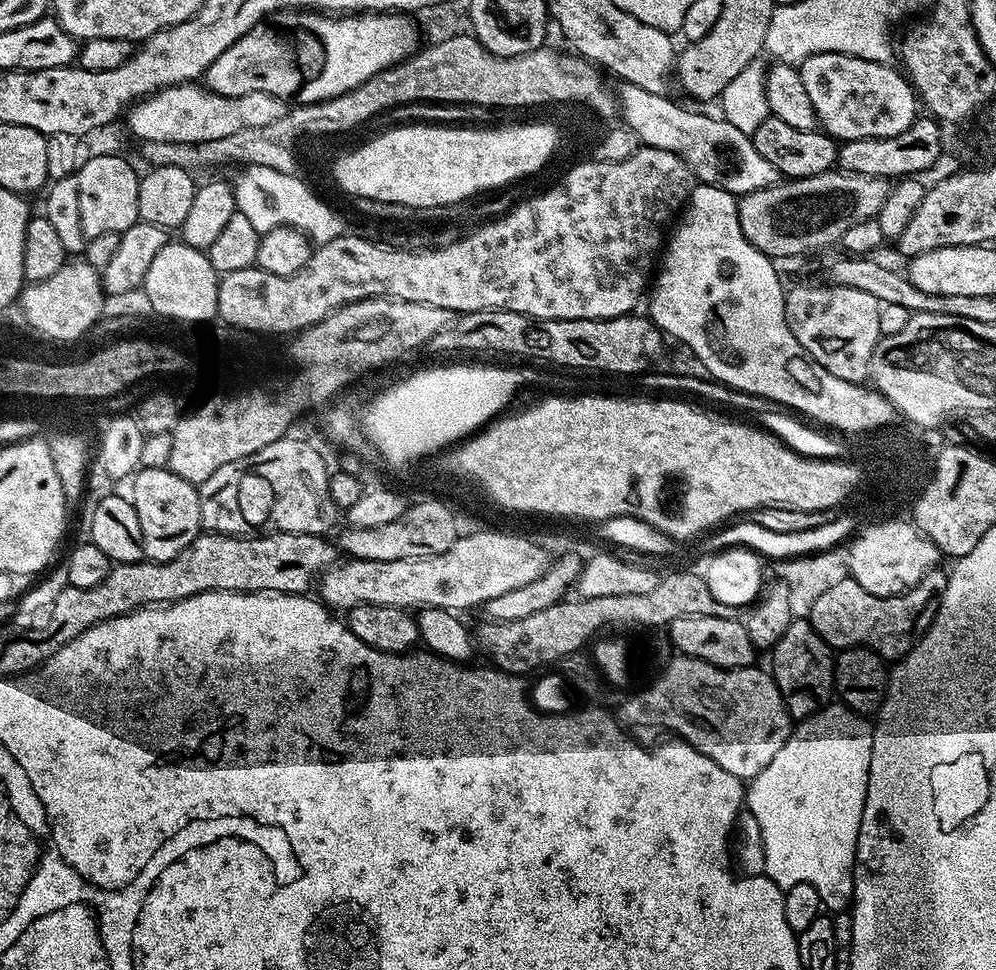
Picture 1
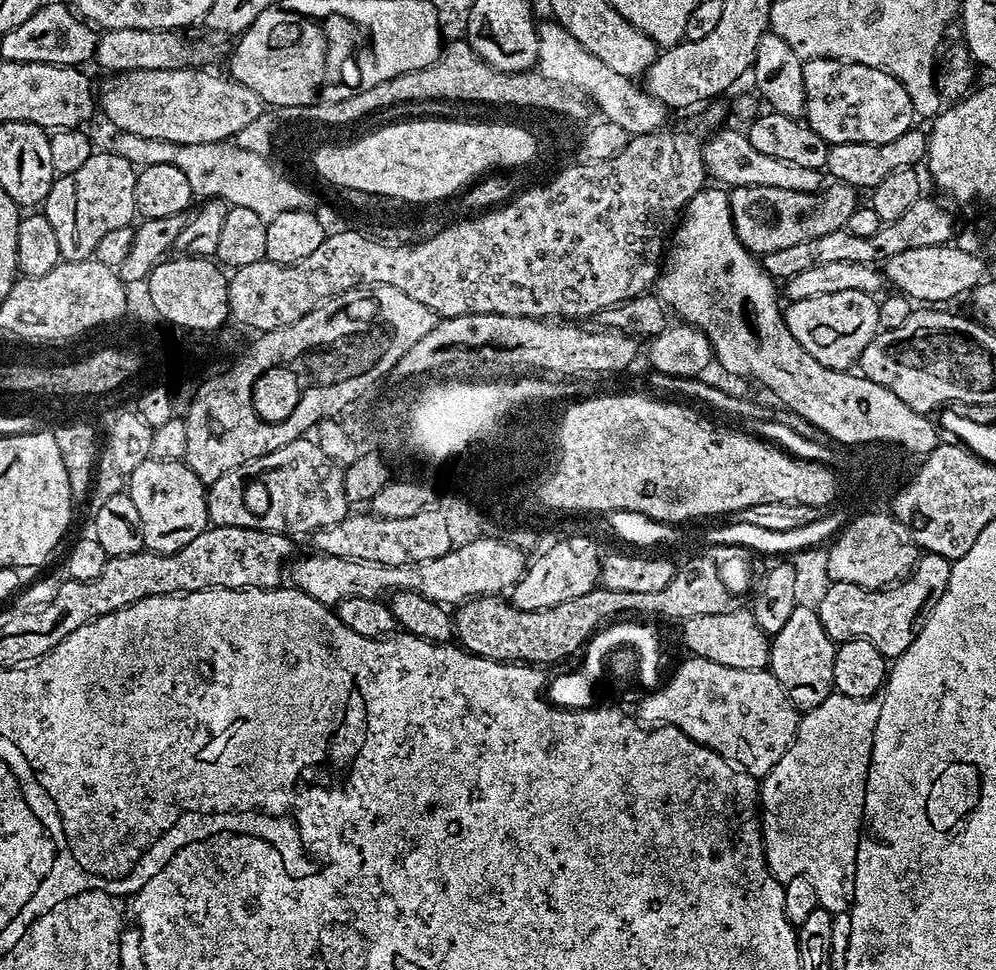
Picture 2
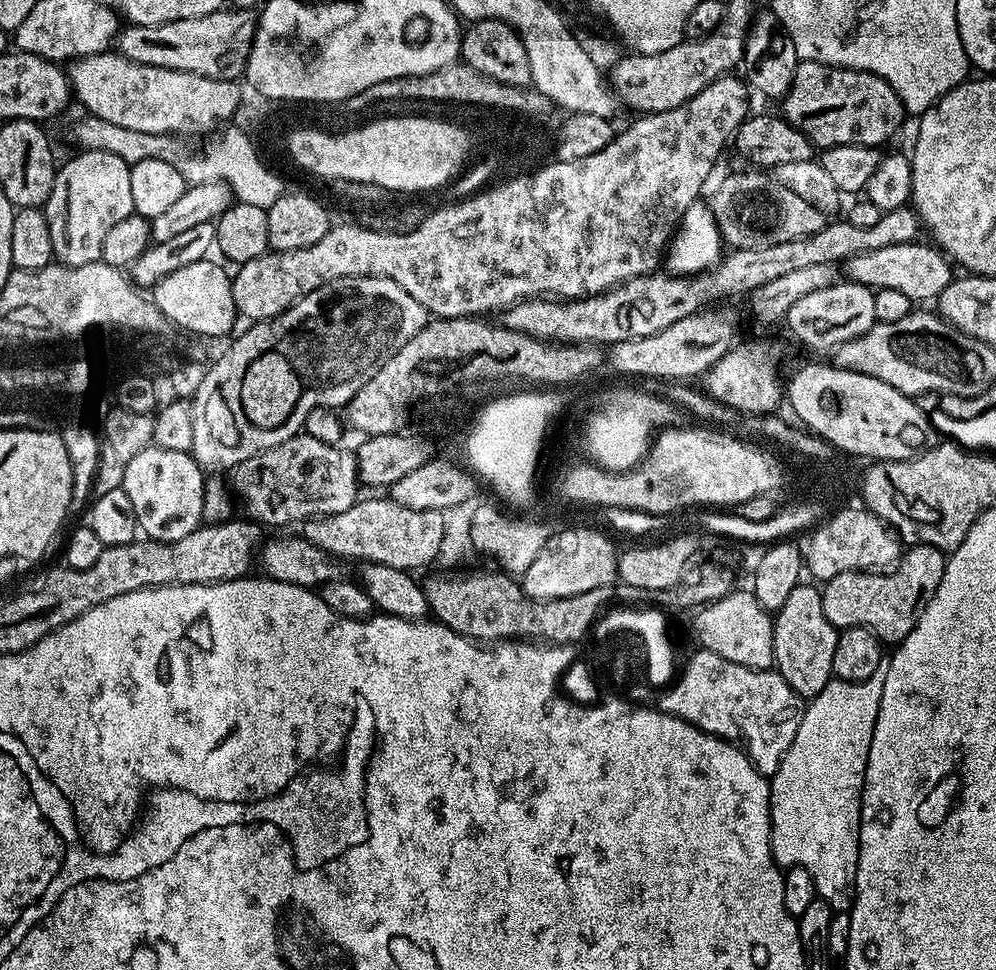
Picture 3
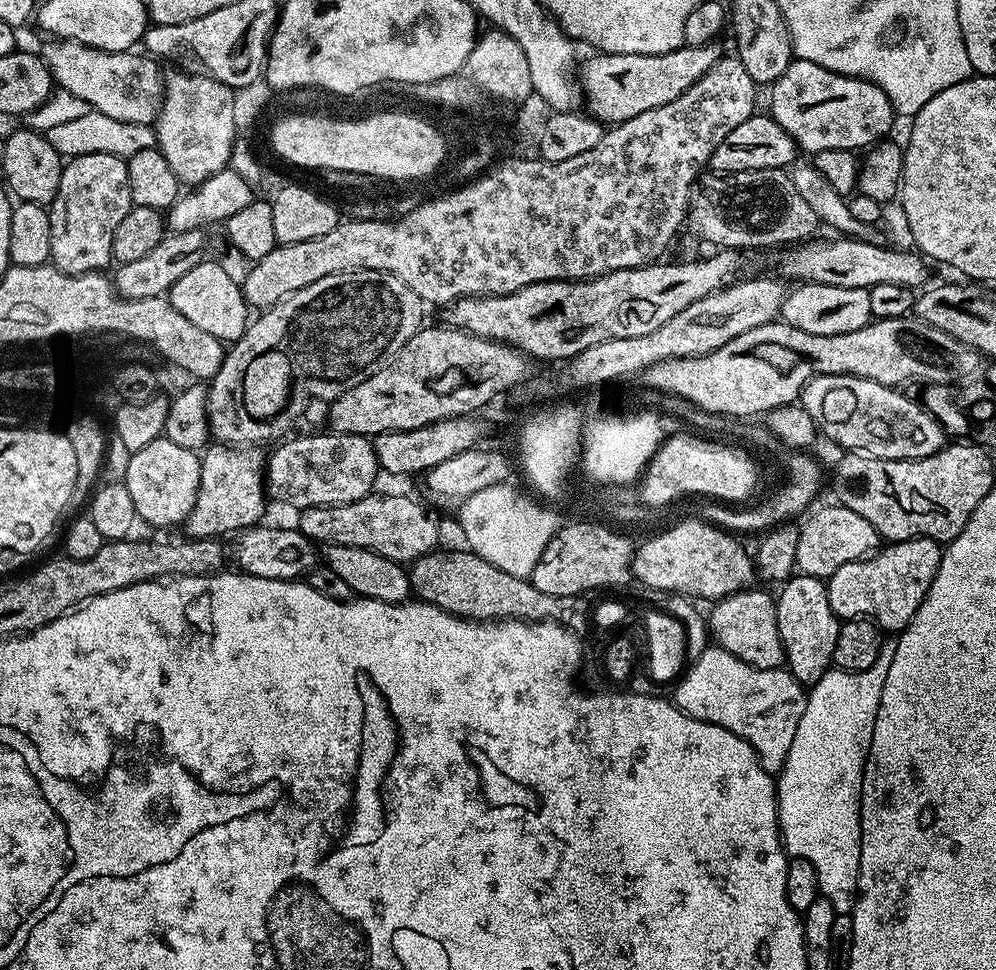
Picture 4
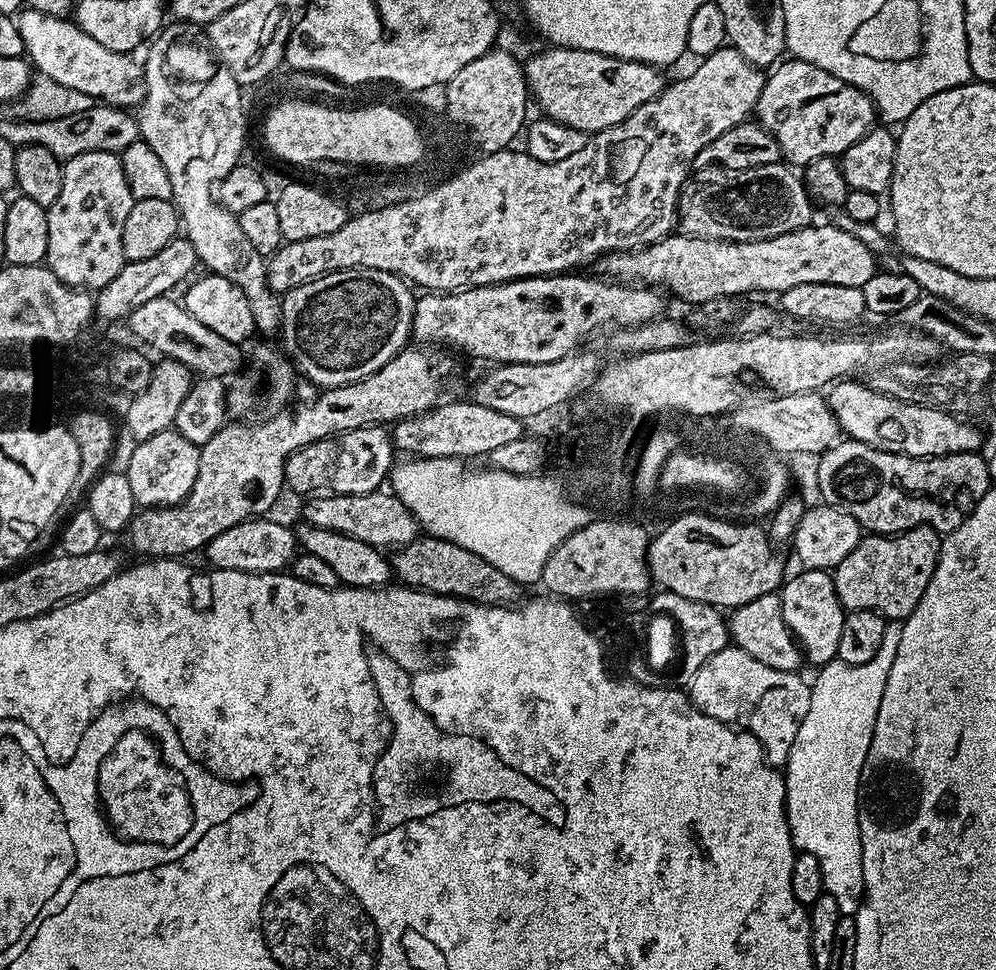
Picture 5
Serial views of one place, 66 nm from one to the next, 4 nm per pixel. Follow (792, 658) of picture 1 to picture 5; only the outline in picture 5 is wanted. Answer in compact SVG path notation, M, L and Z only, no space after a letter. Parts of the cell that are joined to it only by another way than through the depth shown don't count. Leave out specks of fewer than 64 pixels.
M804 568L797 576L789 575L778 592L782 618L786 618L786 626L796 637L809 665L823 666L838 654L846 610L838 598L832 577L831 571L822 568Z

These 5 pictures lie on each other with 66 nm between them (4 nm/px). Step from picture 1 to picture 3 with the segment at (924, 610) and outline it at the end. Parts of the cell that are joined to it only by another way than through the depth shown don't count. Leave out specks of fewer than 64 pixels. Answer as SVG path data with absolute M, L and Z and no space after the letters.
M913 544L891 570L843 572L830 578L820 593L822 610L826 610L826 618L838 630L868 628L885 645L895 646L914 630L922 605L930 602L938 582L942 582L945 563L945 553L934 546Z

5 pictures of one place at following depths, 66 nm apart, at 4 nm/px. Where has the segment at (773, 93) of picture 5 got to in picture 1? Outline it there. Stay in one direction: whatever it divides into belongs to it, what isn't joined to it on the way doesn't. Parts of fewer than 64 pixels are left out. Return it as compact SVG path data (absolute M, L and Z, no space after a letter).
M841 52L814 54L801 62L800 81L806 86L819 127L837 142L902 134L918 119L918 97L907 79L892 67L891 63L879 64Z

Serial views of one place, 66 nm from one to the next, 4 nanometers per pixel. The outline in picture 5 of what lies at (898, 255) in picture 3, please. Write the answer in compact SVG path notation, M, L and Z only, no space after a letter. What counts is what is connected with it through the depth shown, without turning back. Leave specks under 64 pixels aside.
M816 222L807 228L750 242L673 234L657 244L649 244L647 248L609 252L595 261L594 268L597 268L597 273L616 282L639 282L645 286L669 288L674 295L689 300L689 305L699 306L707 300L737 298L742 292L779 294L803 284L863 288L878 271L876 263L878 260L873 249L862 246L854 234L846 234L846 230L832 222Z

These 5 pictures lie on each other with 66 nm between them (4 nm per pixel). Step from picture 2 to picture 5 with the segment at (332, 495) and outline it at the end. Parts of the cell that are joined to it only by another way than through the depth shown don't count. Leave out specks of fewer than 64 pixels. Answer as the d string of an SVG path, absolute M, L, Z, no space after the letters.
M368 424L365 428L341 432L338 436L328 436L324 440L314 442L302 450L288 456L284 467L284 478L289 489L304 494L335 494L338 496L361 496L377 491L380 484L389 479L394 467L394 447L392 437L387 427L378 424Z

